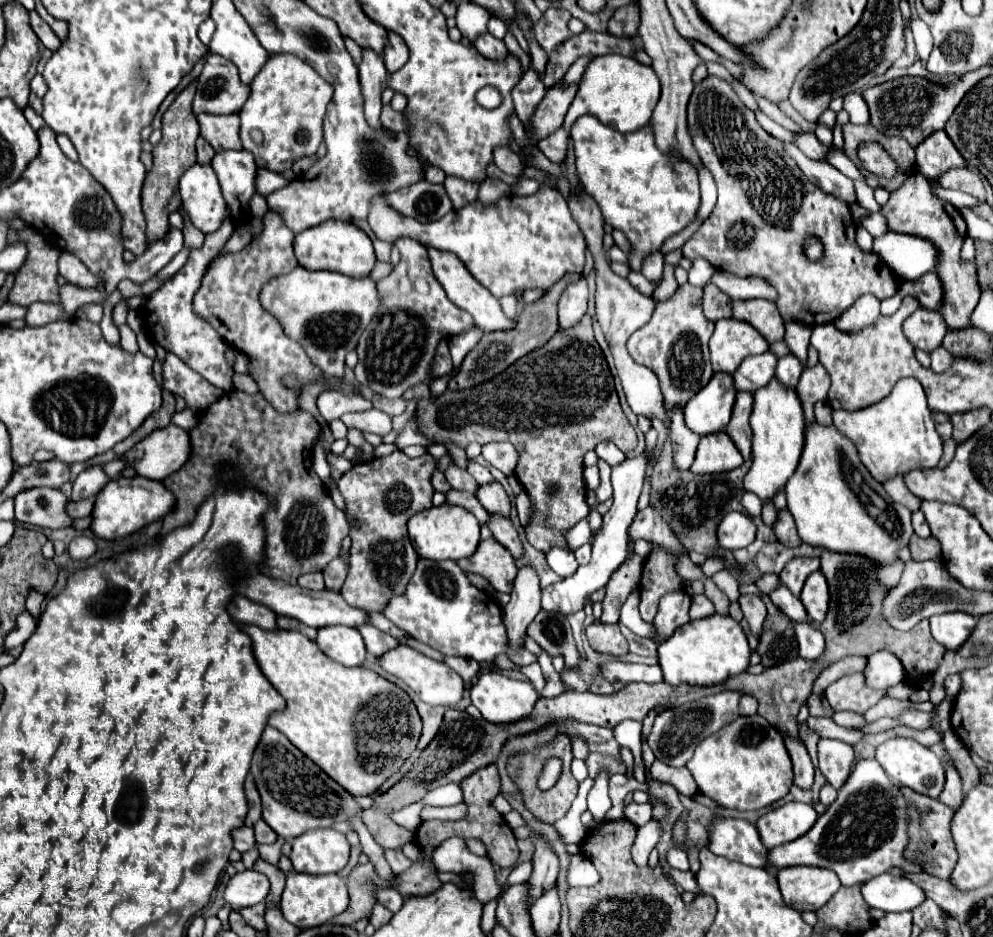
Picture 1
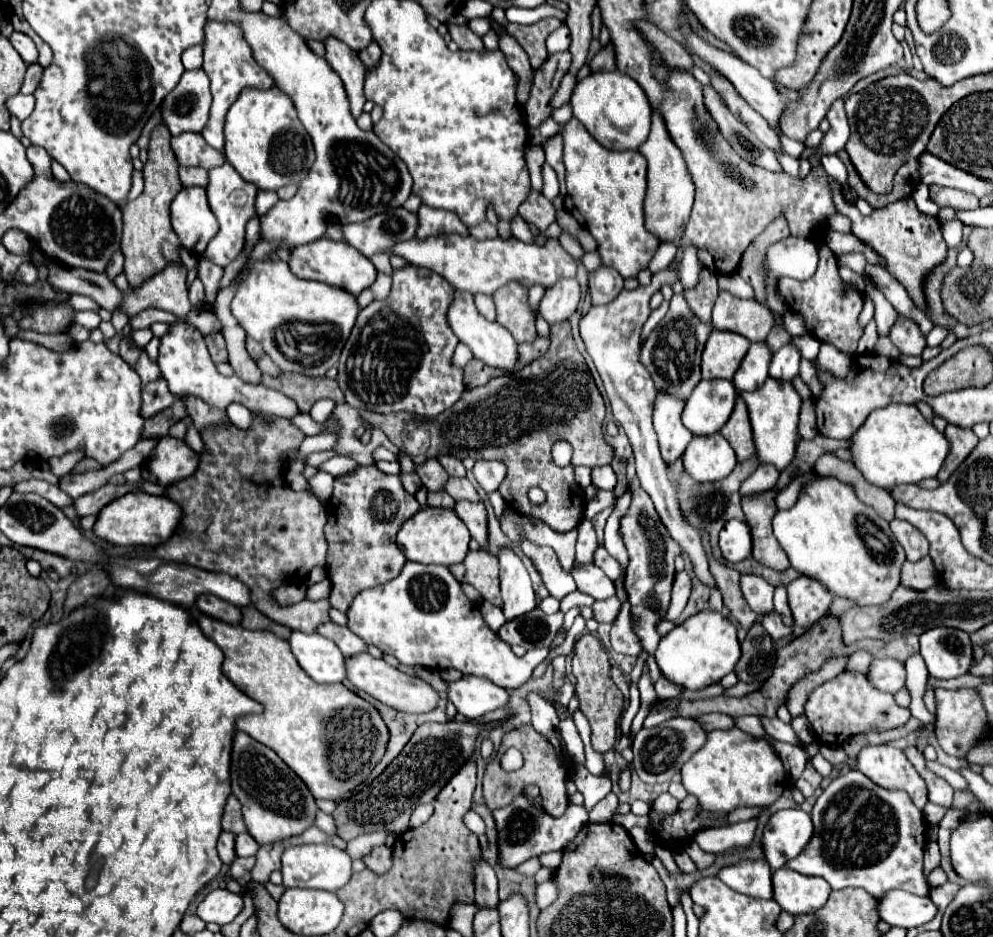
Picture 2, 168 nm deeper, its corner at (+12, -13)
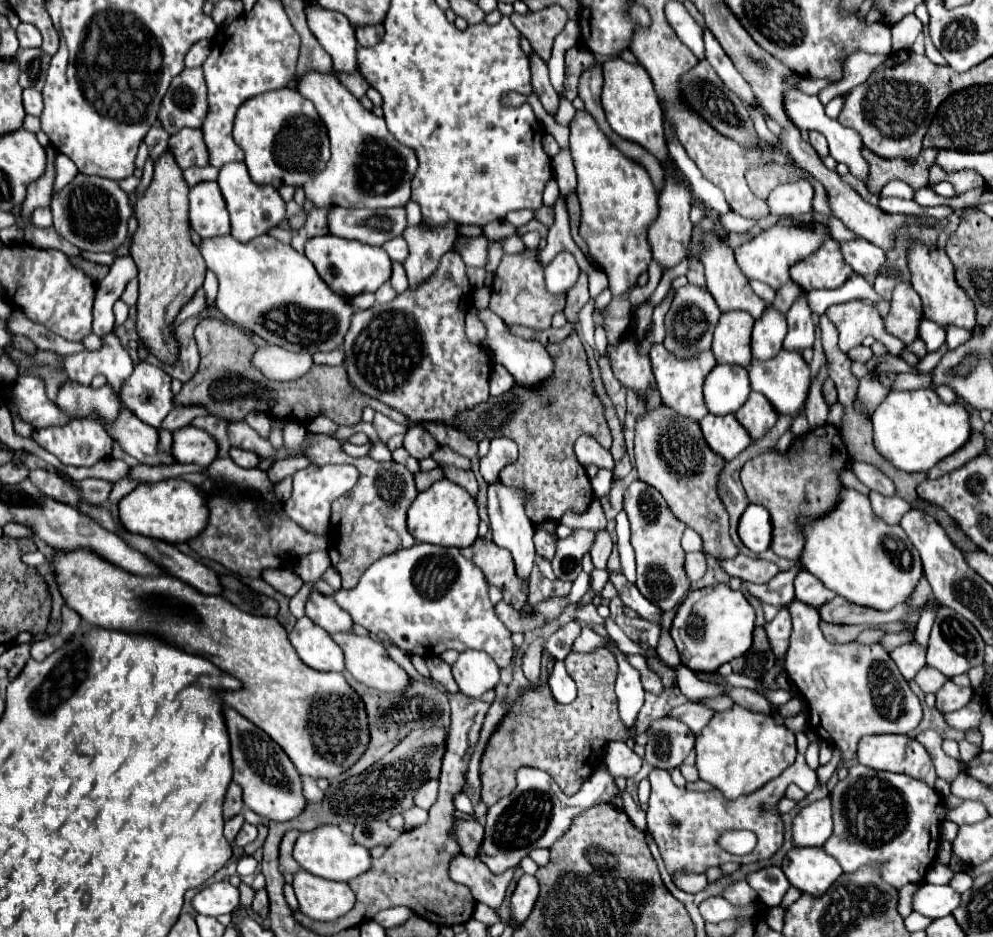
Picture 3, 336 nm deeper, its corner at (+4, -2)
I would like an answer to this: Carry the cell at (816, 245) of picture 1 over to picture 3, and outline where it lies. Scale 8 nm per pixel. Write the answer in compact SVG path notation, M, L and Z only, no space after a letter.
M813 222L811 226L793 226L793 228L773 226L767 232L753 238L751 242L741 244L735 250L735 258L747 278L761 280L777 290L781 284L789 280L789 266L799 262L799 258L811 254L811 250L815 250L815 246L821 246L825 240L827 240L827 228L819 222Z

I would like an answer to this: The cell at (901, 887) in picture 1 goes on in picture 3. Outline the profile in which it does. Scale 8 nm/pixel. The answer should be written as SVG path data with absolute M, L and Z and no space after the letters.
M925 884L913 896L913 910L935 920L953 914L953 910L961 904L961 894L951 886L933 886Z

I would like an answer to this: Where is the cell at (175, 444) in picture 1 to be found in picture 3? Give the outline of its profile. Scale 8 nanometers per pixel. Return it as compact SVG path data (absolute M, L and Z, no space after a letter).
M185 426L173 432L173 456L177 462L209 466L219 452L219 442L205 430Z

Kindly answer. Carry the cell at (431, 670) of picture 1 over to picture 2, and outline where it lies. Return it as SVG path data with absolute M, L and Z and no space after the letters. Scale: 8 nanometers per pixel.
M361 653L355 655L351 659L347 659L347 679L357 687L367 691L371 697L379 699L385 705L391 705L397 711L403 713L411 713L411 715L421 715L421 713L431 713L437 709L439 705L439 693L425 683L419 677L411 677L403 671L399 671L397 667L391 667L389 663L385 663L383 659L375 659L369 653Z

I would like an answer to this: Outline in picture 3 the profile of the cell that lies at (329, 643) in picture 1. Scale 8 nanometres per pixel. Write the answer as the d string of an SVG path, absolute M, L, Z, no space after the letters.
M307 616L297 620L295 628L289 632L289 642L295 648L303 664L319 672L343 672L343 652L331 640L331 636Z

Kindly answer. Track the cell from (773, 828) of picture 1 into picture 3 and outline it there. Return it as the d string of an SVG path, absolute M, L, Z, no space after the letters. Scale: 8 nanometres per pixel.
M831 798L811 802L793 820L795 846L823 846L833 834Z

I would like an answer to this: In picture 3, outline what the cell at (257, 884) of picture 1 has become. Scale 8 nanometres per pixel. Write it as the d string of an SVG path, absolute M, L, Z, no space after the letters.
M215 882L199 890L193 896L191 906L195 908L197 914L205 914L205 916L229 914L239 906L239 890L229 882Z

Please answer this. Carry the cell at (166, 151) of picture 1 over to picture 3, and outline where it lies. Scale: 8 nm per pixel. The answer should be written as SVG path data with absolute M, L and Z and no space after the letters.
M163 154L163 158L155 162L151 186L135 204L139 228L131 244L131 258L139 272L137 334L147 350L163 364L175 364L179 360L179 342L175 338L173 322L205 280L203 258L189 236L187 192L189 186L183 182L183 174L179 166L175 166L175 158Z

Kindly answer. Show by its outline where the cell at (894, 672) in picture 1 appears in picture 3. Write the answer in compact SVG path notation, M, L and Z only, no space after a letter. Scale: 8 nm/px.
M909 642L909 644L895 648L891 652L891 658L897 662L903 678L913 680L915 674L925 666L925 654L927 654L925 646L917 644L917 642Z

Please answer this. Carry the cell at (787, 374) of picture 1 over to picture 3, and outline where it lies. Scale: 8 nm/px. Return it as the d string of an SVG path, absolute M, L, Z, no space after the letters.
M801 292L797 296L797 300L793 302L793 306L787 312L787 324L789 324L789 332L785 336L785 350L805 350L813 346L813 338L815 338L815 326L811 320L811 308L807 304L807 292Z

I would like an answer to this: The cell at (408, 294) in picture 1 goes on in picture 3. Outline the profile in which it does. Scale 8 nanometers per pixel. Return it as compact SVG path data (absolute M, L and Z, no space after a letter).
M449 250L439 262L439 270L435 270L435 274L423 282L415 294L407 290L387 306L375 304L371 310L355 312L345 334L343 348L347 372L357 388L363 394L399 410L413 424L433 420L459 428L459 412L471 410L489 400L489 374L493 370L493 358L489 352L479 344L471 344L465 336L465 314L471 306L471 294L473 288L467 280L465 264L457 252Z

